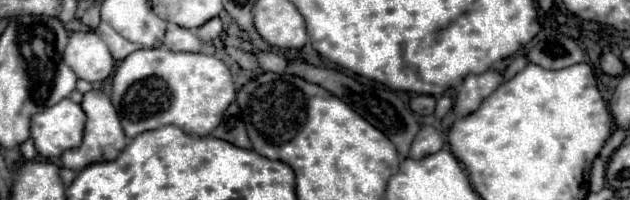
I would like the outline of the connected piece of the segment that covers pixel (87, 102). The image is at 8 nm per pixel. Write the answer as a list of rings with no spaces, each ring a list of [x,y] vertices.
[[[89,90],[89,92],[83,94],[81,108],[83,108],[83,112],[85,112],[85,116],[87,116],[83,144],[81,144],[79,148],[67,150],[67,152],[61,156],[61,164],[63,164],[65,168],[71,168],[71,170],[81,170],[81,168],[85,168],[87,164],[101,162],[101,160],[113,160],[113,158],[119,154],[119,150],[123,150],[123,148],[129,144],[129,138],[125,136],[125,132],[123,132],[123,128],[121,128],[117,110],[115,110],[115,106],[111,104],[109,94],[105,94],[103,90]]]

